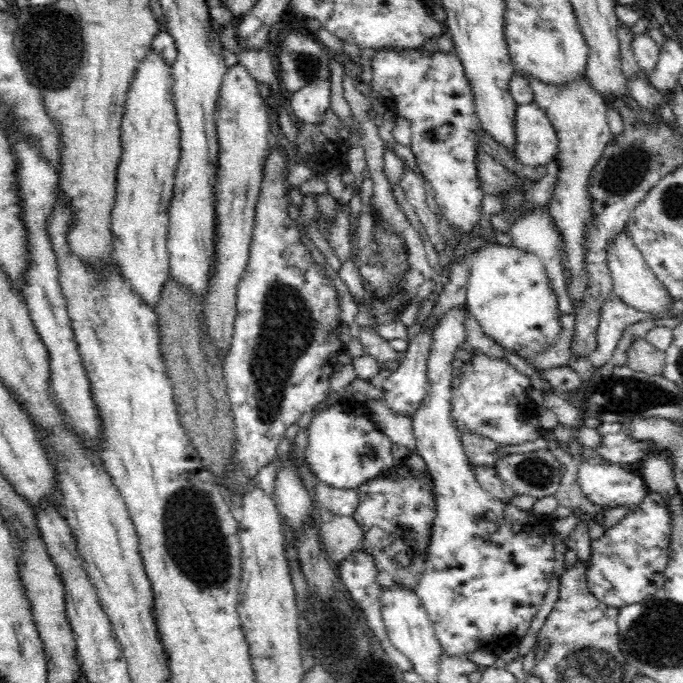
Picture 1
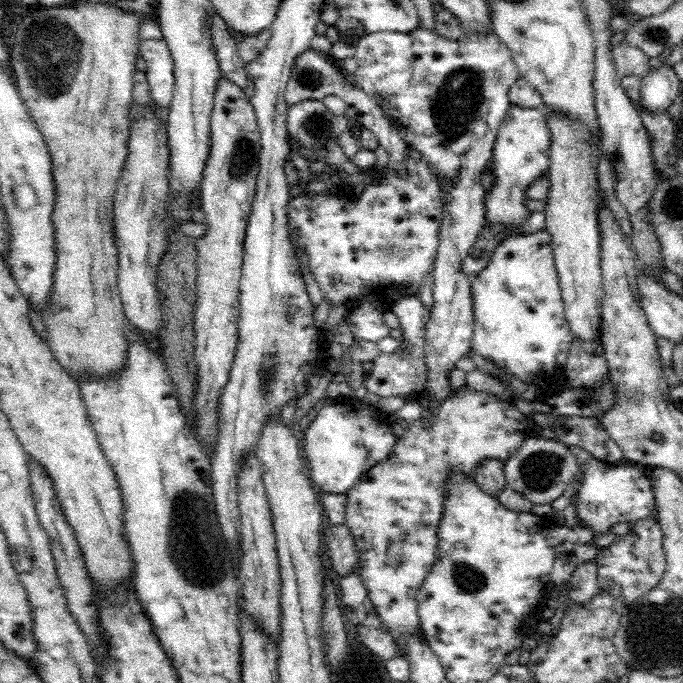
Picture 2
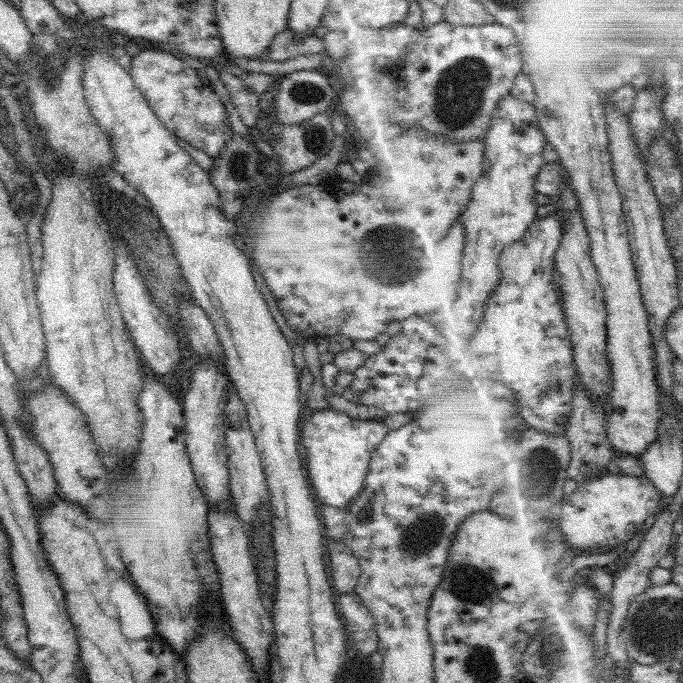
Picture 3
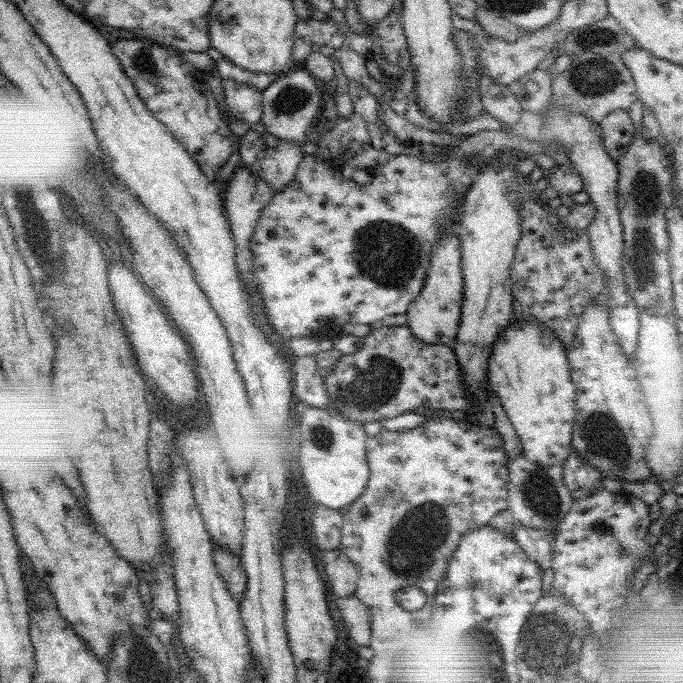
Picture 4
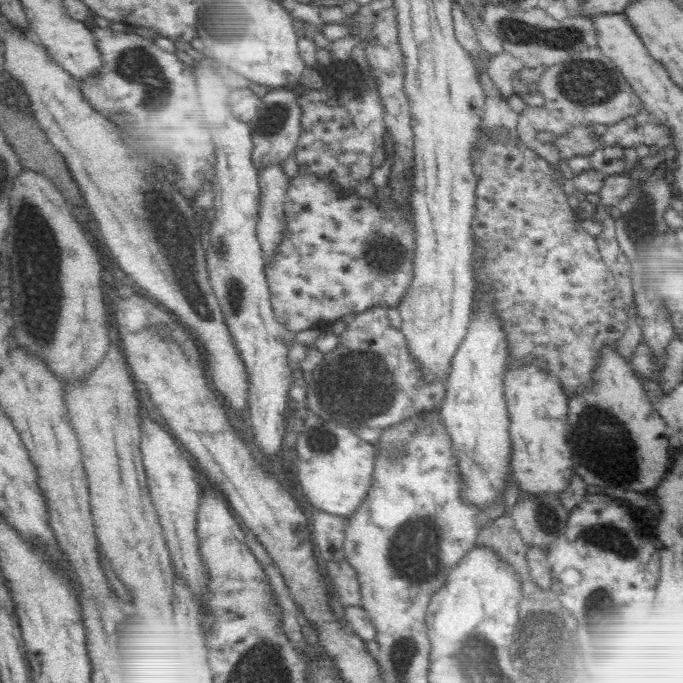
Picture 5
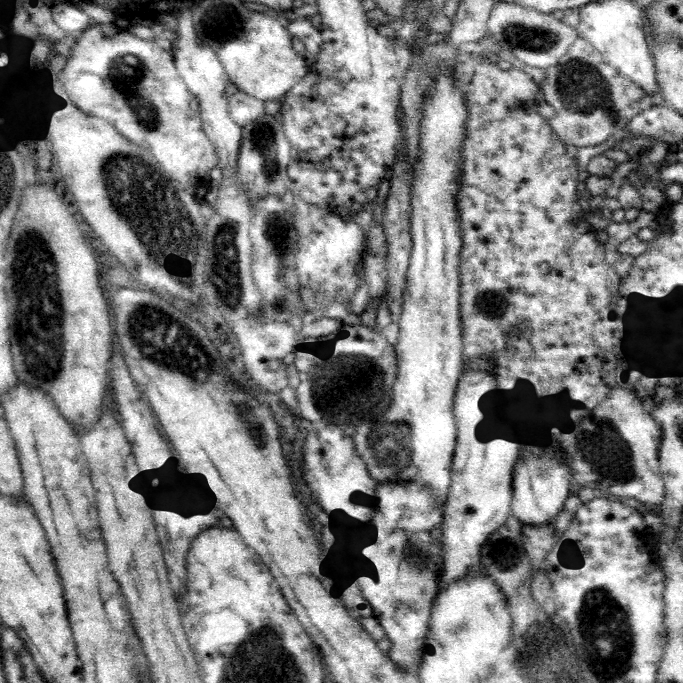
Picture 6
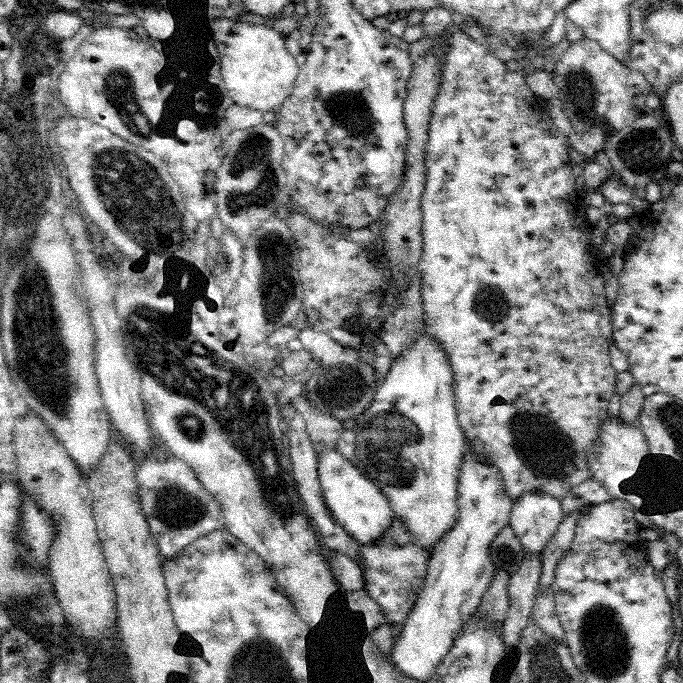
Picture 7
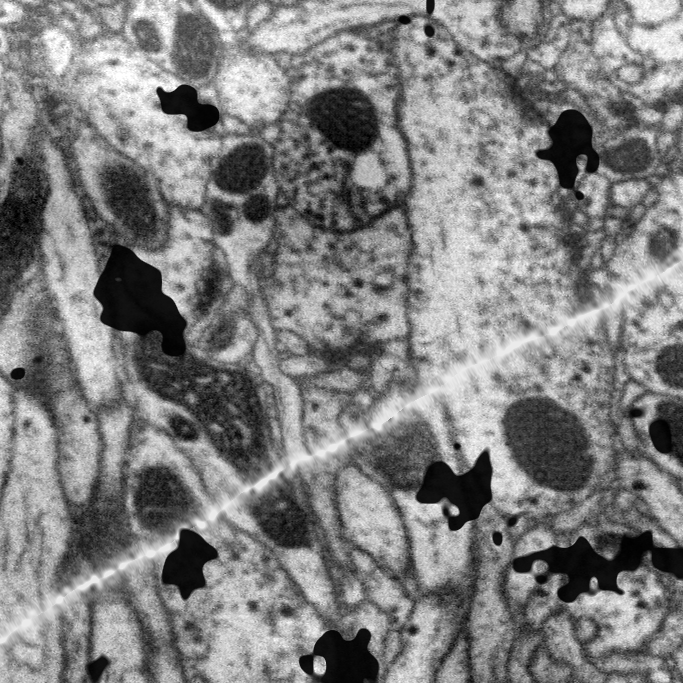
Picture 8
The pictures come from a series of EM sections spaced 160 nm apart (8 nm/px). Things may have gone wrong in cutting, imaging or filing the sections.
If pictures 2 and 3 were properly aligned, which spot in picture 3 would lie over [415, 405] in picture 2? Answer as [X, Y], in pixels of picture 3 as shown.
[417, 410]

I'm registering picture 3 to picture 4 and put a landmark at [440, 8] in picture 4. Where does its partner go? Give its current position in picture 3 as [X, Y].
[438, 3]

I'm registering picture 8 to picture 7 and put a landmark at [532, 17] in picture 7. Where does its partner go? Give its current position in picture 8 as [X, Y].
[527, 20]

